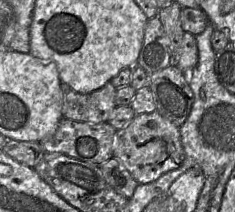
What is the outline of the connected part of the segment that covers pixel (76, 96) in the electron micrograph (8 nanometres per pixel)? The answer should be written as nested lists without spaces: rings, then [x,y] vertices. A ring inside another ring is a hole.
[[[107,82],[103,87],[90,93],[79,93],[66,84],[61,85],[63,118],[79,122],[108,122],[116,107],[116,88]]]

